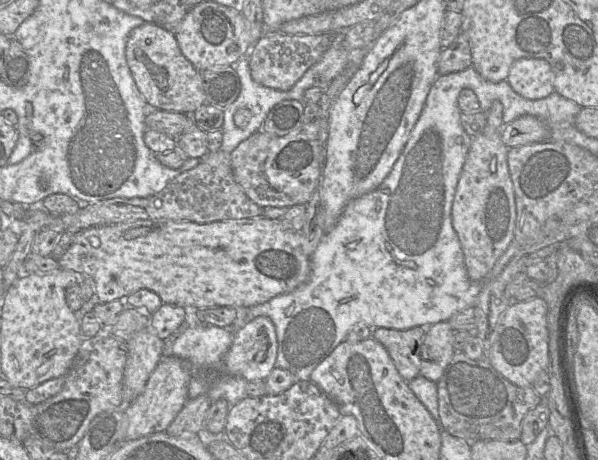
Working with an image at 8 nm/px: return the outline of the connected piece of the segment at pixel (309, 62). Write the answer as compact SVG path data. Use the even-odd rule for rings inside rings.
M267 31L248 53L250 74L260 85L287 91L313 66L330 47L336 33L290 35Z

